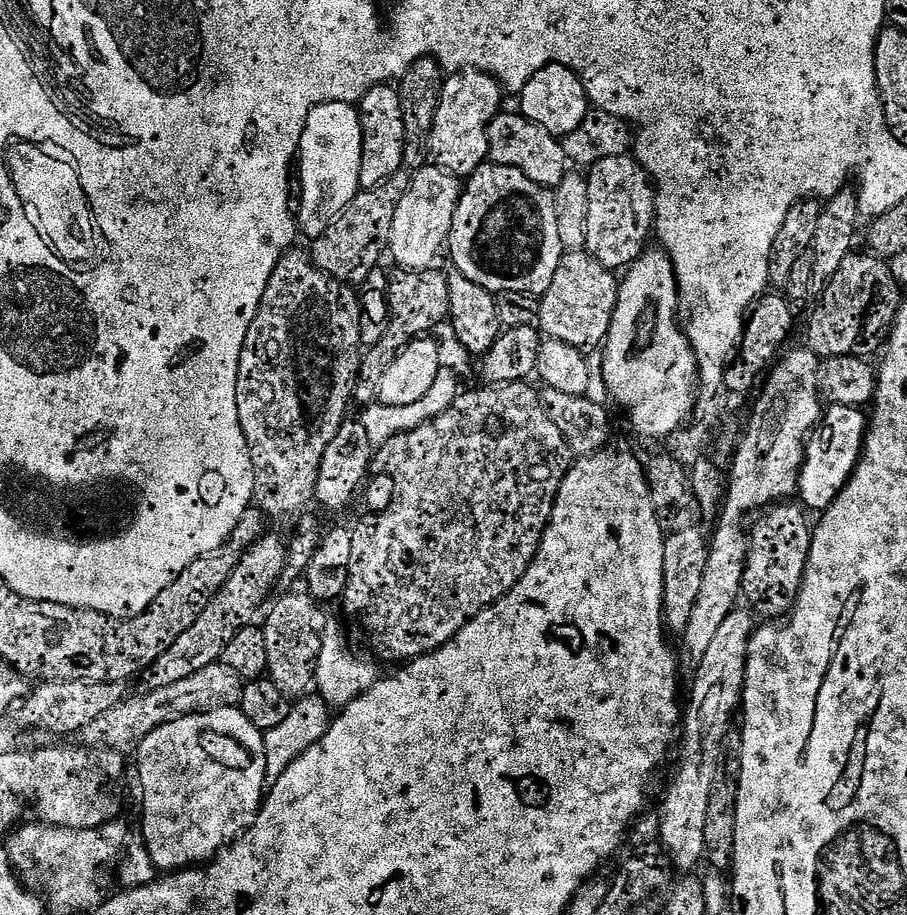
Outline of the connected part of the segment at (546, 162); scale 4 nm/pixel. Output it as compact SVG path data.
M501 111L493 118L488 127L488 160L494 164L510 166L522 170L526 178L538 182L543 188L555 189L568 177L570 165L567 147L554 135L538 126L533 120L527 120L519 111Z

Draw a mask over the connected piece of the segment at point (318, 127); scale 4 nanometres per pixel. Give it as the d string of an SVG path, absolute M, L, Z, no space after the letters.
M330 102L310 110L298 153L298 224L303 235L305 232L308 238L321 236L362 190L360 175L363 149L364 126L357 105Z

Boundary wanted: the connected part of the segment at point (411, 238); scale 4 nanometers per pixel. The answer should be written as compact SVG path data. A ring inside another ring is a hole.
M426 166L413 175L410 186L398 202L394 223L390 229L388 252L397 269L431 269L436 255L445 251L452 235L452 225L457 223L456 211L460 208L461 177L451 176L444 168Z

